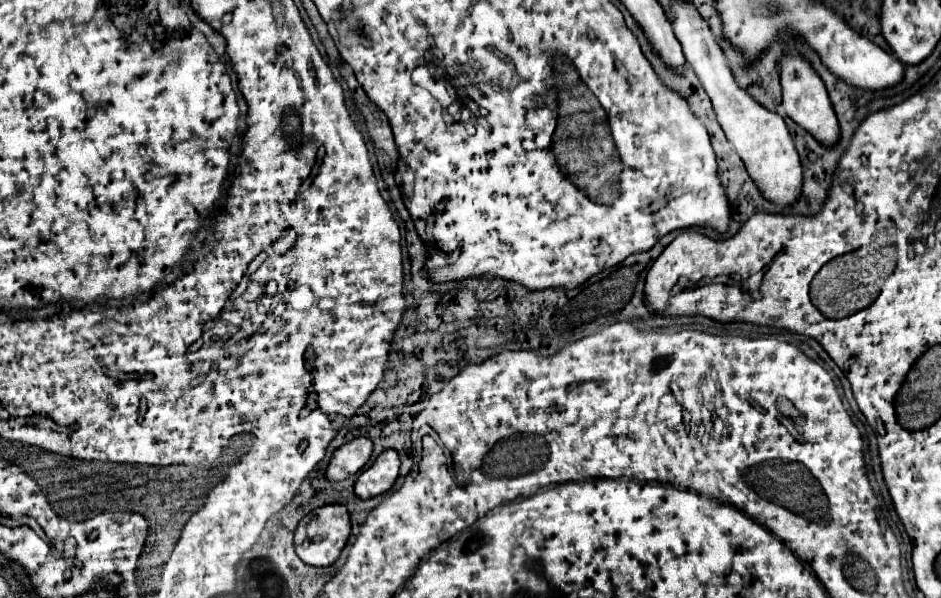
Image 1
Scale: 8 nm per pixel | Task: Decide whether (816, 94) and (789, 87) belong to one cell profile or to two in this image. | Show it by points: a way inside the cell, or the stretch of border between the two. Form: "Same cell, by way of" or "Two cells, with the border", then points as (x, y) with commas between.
Same cell, by way of (803, 89)

